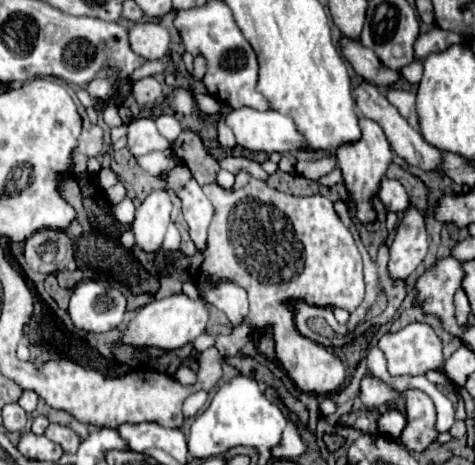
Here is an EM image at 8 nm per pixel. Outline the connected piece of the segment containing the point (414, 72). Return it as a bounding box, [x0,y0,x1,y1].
[400,60,422,84]

